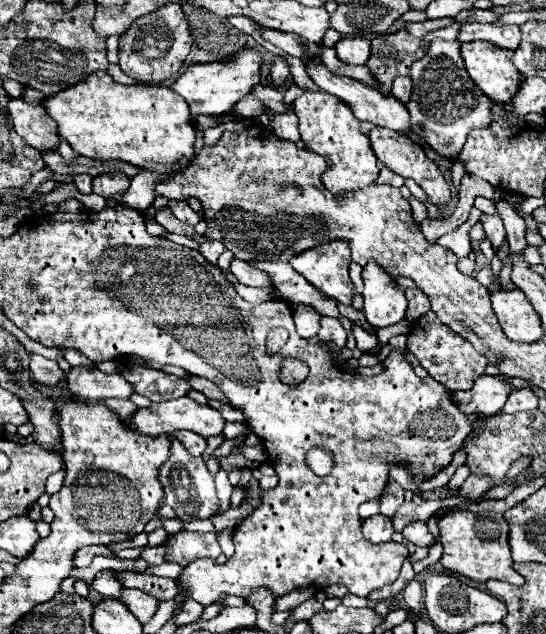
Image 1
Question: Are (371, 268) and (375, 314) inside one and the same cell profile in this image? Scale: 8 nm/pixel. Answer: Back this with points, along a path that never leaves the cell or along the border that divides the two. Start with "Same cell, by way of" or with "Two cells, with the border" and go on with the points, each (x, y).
Same cell, by way of (379, 292)

